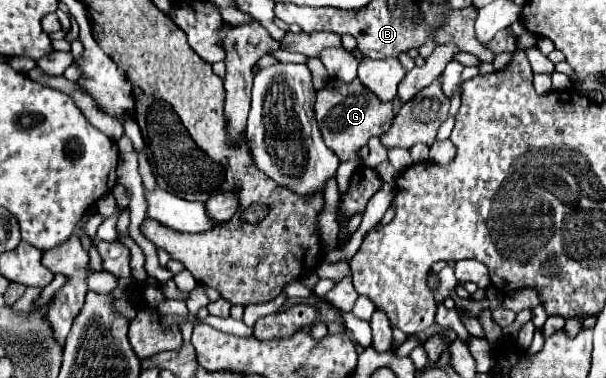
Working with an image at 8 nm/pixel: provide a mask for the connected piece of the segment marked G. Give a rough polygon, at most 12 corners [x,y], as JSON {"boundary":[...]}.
{"boundary":[[359,79],[317,91],[315,117],[341,161],[393,123]]}

